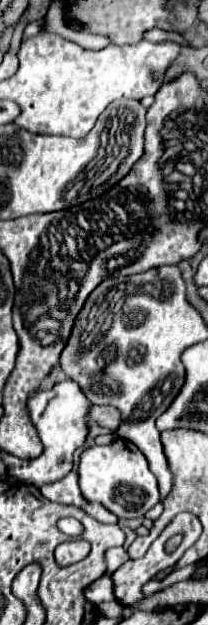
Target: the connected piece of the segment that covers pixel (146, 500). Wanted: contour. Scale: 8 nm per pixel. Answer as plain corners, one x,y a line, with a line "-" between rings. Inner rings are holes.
122,438
110,446
92,446
84,450
80,456
78,476
82,496
90,502
104,504
118,518
140,518
160,502
158,480
150,472
144,454
132,442

